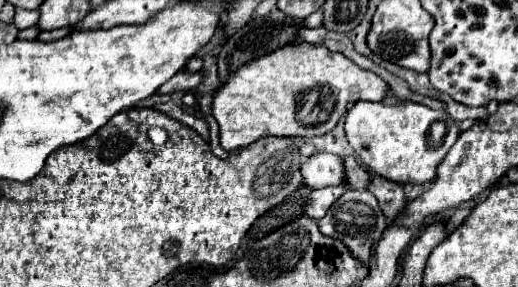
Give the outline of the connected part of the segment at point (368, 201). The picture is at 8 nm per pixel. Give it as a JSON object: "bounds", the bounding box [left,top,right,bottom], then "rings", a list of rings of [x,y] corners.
{"bounds":[317,189,387,267],"rings":[[[347,189],[327,211],[327,215],[317,221],[317,225],[323,235],[329,235],[345,243],[351,255],[357,261],[361,261],[365,267],[369,265],[369,259],[371,259],[371,243],[375,243],[375,239],[379,239],[379,235],[383,235],[383,231],[387,229],[387,223],[377,199],[369,191],[353,191],[353,189]]]}

